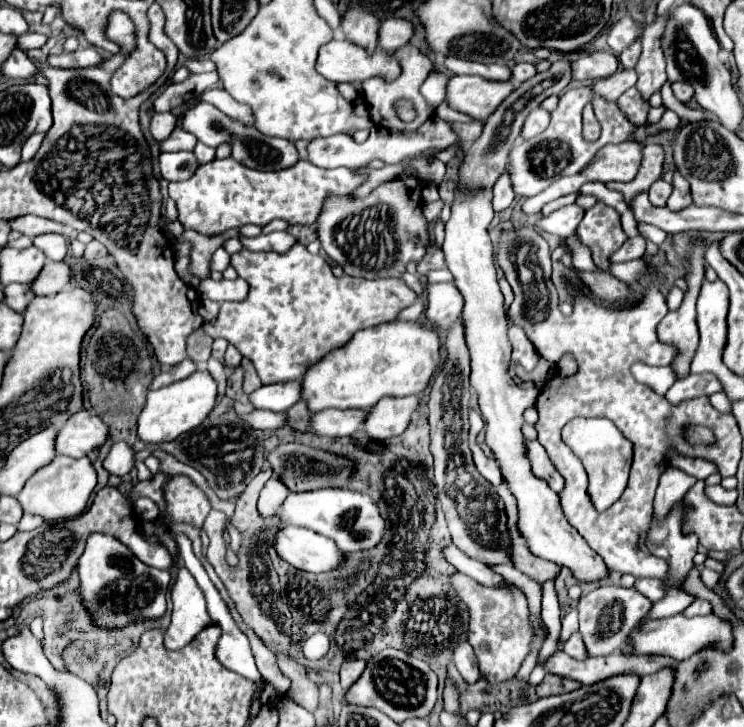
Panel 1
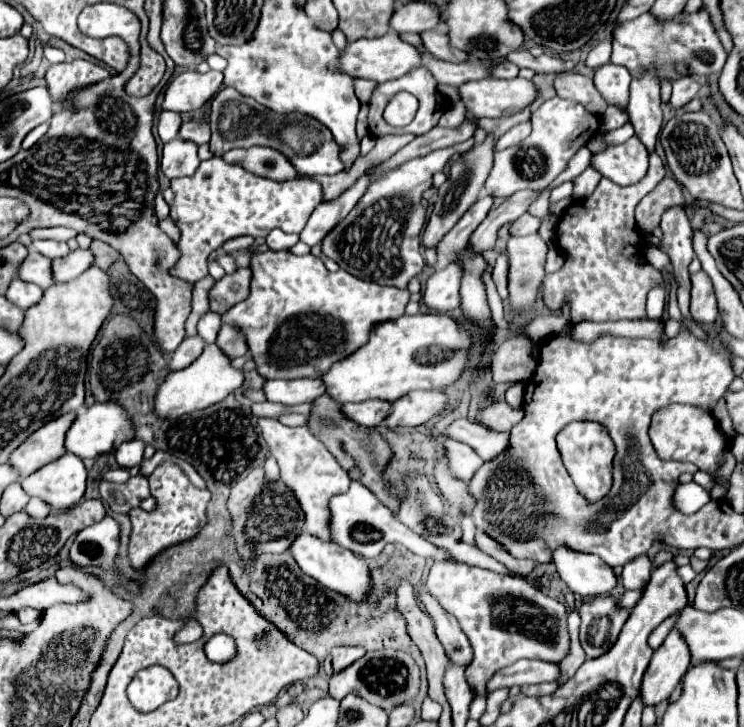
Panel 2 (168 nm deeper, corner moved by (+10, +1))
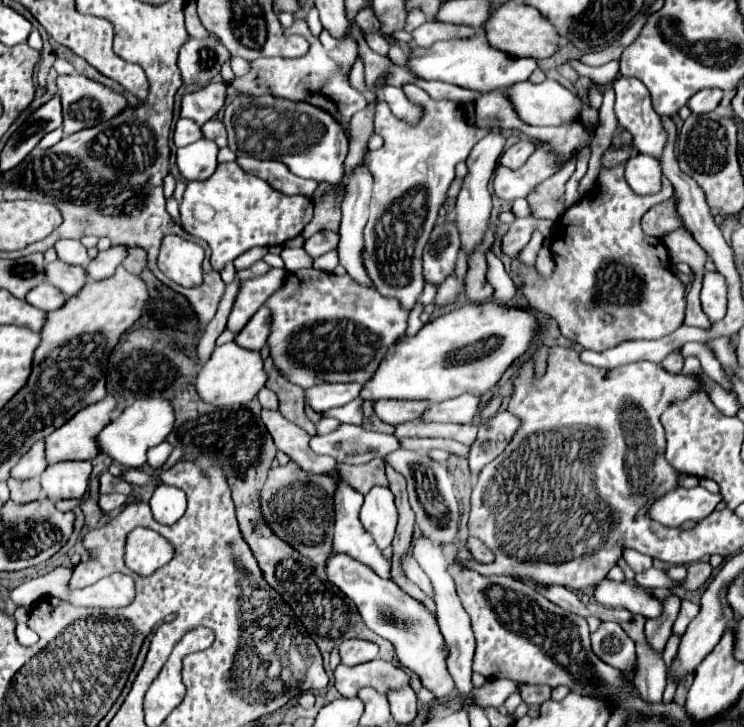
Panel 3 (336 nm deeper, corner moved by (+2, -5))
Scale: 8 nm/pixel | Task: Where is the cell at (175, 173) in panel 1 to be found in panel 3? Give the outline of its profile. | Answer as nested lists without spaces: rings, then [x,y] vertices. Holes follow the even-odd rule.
[[[200,139],[192,145],[178,149],[176,163],[186,181],[204,181],[216,171],[218,145],[210,139]]]

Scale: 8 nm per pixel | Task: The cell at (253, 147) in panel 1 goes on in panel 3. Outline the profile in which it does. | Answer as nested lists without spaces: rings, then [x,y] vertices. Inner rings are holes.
[[[238,157],[236,163],[244,171],[264,179],[266,183],[270,183],[274,189],[278,189],[284,195],[308,195],[308,197],[312,197],[314,189],[318,187],[318,183],[312,181],[312,179],[296,177],[280,161],[260,161],[260,159],[254,159],[254,157]]]

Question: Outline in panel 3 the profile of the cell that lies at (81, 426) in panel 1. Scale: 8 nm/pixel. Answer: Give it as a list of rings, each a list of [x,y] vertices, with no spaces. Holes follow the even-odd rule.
[[[138,399],[130,407],[126,407],[118,417],[110,419],[110,423],[96,435],[96,447],[100,453],[118,461],[122,467],[142,467],[146,463],[146,451],[166,439],[174,425],[174,411],[166,399]]]

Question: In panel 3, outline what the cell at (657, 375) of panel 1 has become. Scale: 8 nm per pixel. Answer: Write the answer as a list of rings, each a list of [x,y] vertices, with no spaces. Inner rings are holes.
[[[704,273],[702,293],[700,293],[702,309],[710,321],[720,321],[726,313],[726,283],[720,273]]]

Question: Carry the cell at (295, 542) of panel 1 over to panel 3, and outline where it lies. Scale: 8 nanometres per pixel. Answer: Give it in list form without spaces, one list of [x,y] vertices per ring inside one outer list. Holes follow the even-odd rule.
[[[330,553],[326,559],[326,577],[332,585],[336,585],[348,599],[354,601],[358,607],[358,613],[362,615],[368,629],[378,633],[380,637],[388,639],[400,663],[414,671],[426,689],[430,689],[438,699],[448,697],[454,689],[452,677],[446,669],[446,647],[442,633],[438,629],[436,617],[432,617],[418,601],[408,597],[404,591],[400,591],[390,579],[378,577],[368,565],[344,555],[344,553]]]

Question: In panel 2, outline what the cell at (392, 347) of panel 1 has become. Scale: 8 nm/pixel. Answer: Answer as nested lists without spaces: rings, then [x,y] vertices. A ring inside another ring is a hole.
[[[418,313],[372,329],[370,341],[348,359],[322,375],[328,395],[340,403],[364,399],[400,399],[418,389],[446,389],[464,371],[472,347],[472,333],[450,315]]]

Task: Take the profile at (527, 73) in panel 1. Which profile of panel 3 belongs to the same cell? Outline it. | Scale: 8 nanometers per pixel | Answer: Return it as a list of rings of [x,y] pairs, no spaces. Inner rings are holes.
[[[482,33],[470,37],[470,39],[450,39],[450,41],[438,41],[432,47],[410,47],[406,51],[408,71],[414,73],[414,77],[424,81],[444,81],[452,83],[464,89],[474,89],[480,93],[490,93],[496,89],[506,89],[518,81],[526,81],[532,71],[536,69],[534,59],[518,59],[510,57],[498,49],[492,49]]]

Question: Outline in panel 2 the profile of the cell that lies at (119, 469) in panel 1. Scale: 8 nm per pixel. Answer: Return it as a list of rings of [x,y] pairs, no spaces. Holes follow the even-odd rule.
[[[138,439],[128,441],[122,447],[118,447],[118,451],[116,451],[118,465],[126,467],[126,469],[130,469],[134,465],[140,465],[142,459],[144,459],[144,447],[146,447],[144,441],[138,441]]]

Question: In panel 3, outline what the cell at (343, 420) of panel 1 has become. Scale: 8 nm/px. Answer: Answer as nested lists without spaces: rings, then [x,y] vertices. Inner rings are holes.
[[[380,399],[380,401],[376,401],[374,411],[380,417],[380,421],[384,421],[388,425],[400,425],[400,423],[418,419],[424,413],[426,405],[428,405],[426,401],[392,401],[392,399]]]

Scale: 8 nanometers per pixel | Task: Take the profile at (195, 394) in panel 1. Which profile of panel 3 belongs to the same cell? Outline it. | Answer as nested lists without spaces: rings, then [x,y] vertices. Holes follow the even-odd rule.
[[[226,343],[214,349],[212,357],[202,365],[198,371],[198,381],[196,381],[196,393],[204,403],[222,407],[222,405],[244,405],[256,397],[256,393],[264,387],[266,383],[266,373],[262,367],[260,353],[242,349],[240,345]]]

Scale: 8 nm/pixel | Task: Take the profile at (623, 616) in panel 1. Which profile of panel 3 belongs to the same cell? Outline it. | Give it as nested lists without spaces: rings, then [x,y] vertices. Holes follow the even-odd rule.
[[[604,621],[596,633],[592,633],[592,651],[608,665],[624,671],[630,669],[634,655],[634,641],[624,629],[612,621]]]

